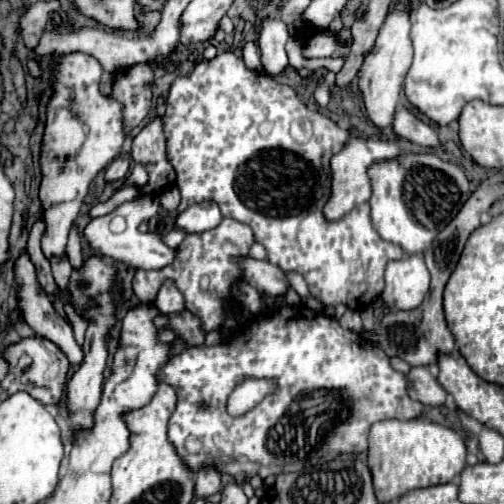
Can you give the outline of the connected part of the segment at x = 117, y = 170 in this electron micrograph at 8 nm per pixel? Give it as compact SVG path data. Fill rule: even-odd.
M115 158L115 160L109 164L109 168L105 170L105 182L115 182L115 180L125 178L127 172L129 172L129 168L131 168L129 160L125 160L125 158Z

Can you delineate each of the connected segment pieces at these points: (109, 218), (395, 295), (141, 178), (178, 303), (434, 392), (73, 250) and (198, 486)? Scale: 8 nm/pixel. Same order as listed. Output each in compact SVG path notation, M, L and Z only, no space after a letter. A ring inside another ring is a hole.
M139 196L131 202L125 202L118 206L113 212L103 216L103 218L93 218L87 228L85 228L85 238L87 238L87 244L101 256L107 256L107 258L113 258L117 262L123 262L123 264L129 264L133 268L143 268L143 270L161 270L165 268L167 264L171 264L175 260L175 250L169 248L165 242L163 242L163 228L165 224L159 222L159 226L153 230L153 232L145 232L141 234L137 230L137 226L143 222L143 220L149 220L153 216L159 214L159 200L153 196Z
M409 254L409 256L403 256L401 260L387 262L385 282L387 282L387 286L383 290L383 300L389 308L397 308L397 310L417 308L429 290L429 270L423 262L423 256L421 254Z
M135 164L133 170L131 170L131 176L123 182L123 186L137 186L137 188L141 188L145 182L147 182L145 168L141 164Z
M167 280L167 282L161 286L155 304L157 304L157 308L159 308L161 312L165 312L165 314L181 312L181 310L185 308L185 300L183 300L181 292L177 292L177 288L175 288L175 284L173 284L171 280Z
M417 366L409 372L409 396L425 406L443 406L447 400L445 388L437 382L437 378L425 368Z
M73 224L71 232L69 232L69 244L67 244L67 256L71 266L79 268L83 264L83 238L79 232L79 226Z
M205 466L195 476L195 494L199 498L209 498L221 490L221 474L215 466Z

